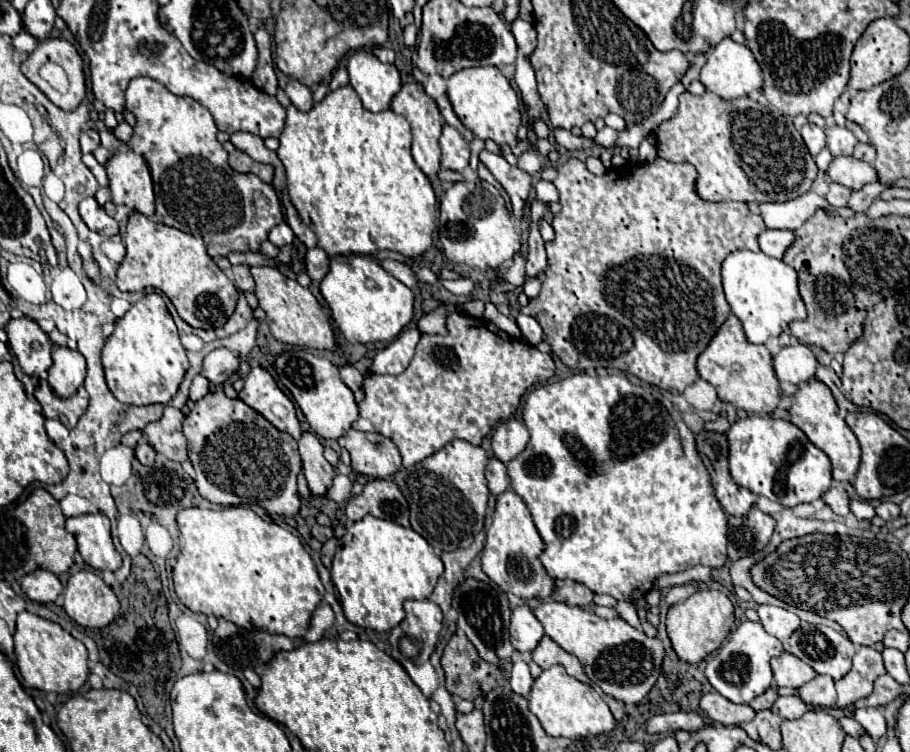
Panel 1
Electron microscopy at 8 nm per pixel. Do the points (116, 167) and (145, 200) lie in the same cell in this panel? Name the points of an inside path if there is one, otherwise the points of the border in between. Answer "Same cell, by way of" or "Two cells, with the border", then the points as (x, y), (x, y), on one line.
Same cell, by way of (129, 184)

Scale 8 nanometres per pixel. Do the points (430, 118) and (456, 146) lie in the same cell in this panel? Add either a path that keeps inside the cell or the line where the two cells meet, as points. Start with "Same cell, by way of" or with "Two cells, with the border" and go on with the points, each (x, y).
Two cells, with the border (441, 167), (440, 160), (442, 151), (440, 148), (439, 139), (442, 133), (443, 125)

